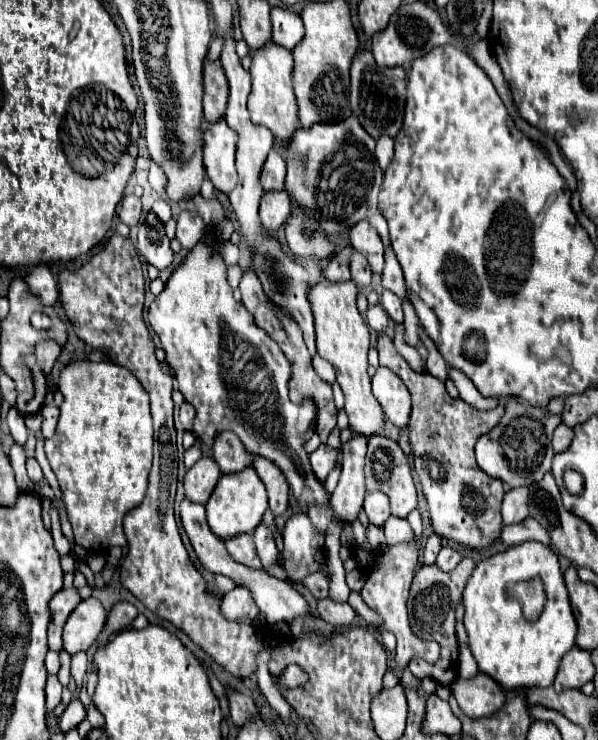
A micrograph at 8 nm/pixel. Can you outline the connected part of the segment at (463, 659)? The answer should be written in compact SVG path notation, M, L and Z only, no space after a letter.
M459 644L459 676L463 680L471 680L479 674L481 670L477 668L477 662L473 662L473 654L469 650L469 646Z

